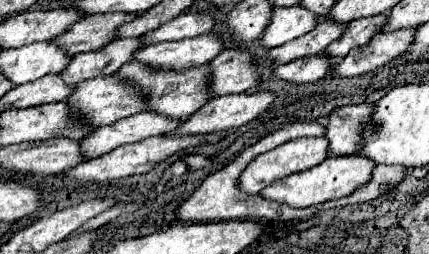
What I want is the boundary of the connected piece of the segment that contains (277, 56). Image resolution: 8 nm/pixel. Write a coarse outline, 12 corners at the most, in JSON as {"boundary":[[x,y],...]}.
{"boundary":[[335,20],[317,24],[313,32],[271,48],[275,64],[315,56],[347,32]]}

